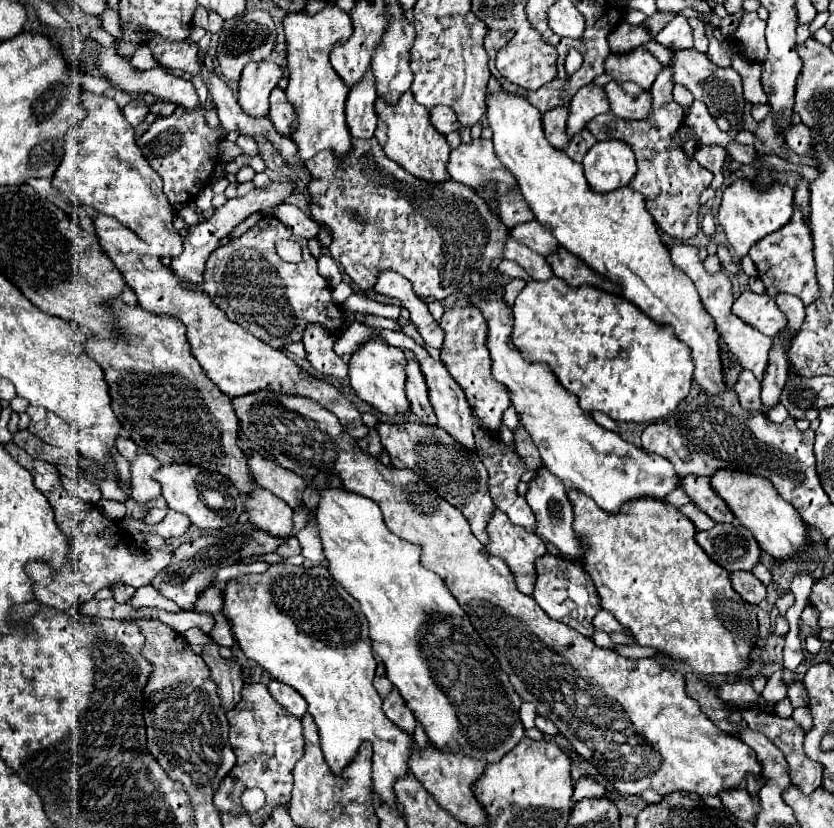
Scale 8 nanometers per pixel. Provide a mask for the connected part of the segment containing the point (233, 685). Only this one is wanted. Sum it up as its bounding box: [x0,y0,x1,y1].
[202,640,244,710]

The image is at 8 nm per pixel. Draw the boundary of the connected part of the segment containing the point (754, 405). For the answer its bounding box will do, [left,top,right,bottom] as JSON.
[736,370,760,410]

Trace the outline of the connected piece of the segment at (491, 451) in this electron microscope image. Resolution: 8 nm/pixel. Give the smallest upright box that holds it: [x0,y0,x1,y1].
[476,424,542,532]

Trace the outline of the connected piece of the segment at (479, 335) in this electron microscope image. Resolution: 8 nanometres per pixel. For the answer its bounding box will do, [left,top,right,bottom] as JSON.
[440,302,510,430]

